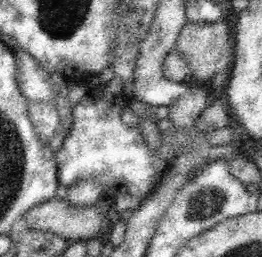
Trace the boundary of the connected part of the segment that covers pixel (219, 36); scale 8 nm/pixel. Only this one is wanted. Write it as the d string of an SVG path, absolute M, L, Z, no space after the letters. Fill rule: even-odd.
M224 20L211 23L186 23L177 38L178 52L185 58L190 74L200 80L213 79L222 70L229 70L234 59L232 34Z

